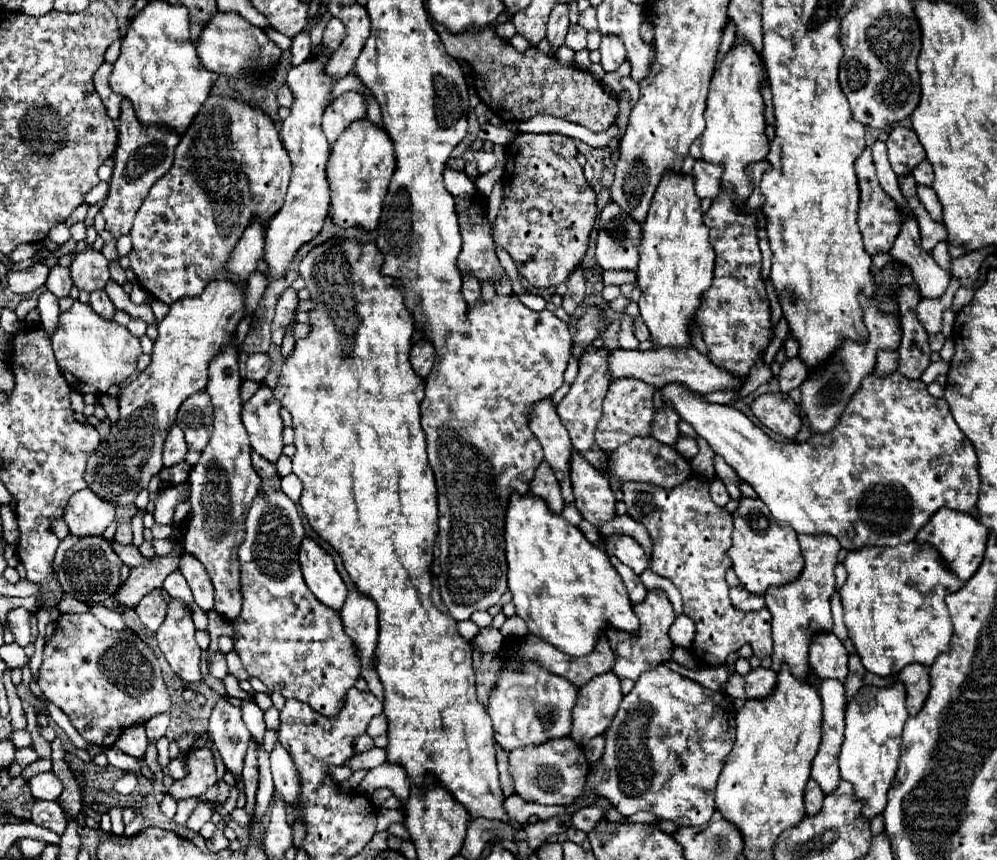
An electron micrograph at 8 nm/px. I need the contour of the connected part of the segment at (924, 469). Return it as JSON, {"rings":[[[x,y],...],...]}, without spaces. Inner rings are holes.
{"rings":[[[892,372],[890,376],[866,376],[862,380],[862,388],[852,396],[836,428],[824,436],[816,434],[806,442],[776,442],[740,410],[726,404],[712,404],[704,396],[686,392],[680,384],[666,384],[660,392],[664,402],[676,410],[680,420],[692,424],[696,434],[702,436],[710,448],[734,468],[738,478],[756,490],[778,526],[792,526],[800,534],[832,534],[846,550],[858,550],[864,544],[906,544],[916,538],[918,530],[938,508],[946,506],[970,512],[978,502],[980,476],[974,444],[970,444],[958,428],[944,398],[930,396],[922,380],[910,380],[900,372]]]}

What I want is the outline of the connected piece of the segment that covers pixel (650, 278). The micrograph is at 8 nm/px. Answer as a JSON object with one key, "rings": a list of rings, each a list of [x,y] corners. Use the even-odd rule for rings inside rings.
{"rings":[[[666,172],[660,180],[648,216],[642,224],[638,286],[642,298],[638,300],[640,316],[650,330],[656,348],[690,344],[688,326],[700,296],[712,284],[714,248],[710,244],[708,228],[702,222],[700,200],[694,192],[694,176],[680,172]]]}

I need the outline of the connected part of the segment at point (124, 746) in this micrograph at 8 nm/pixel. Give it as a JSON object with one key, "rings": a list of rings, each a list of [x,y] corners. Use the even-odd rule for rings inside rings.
{"rings":[[[136,724],[134,728],[126,728],[126,732],[122,732],[122,736],[118,736],[116,748],[128,756],[144,756],[144,752],[146,752],[146,730],[144,730],[144,726]]]}

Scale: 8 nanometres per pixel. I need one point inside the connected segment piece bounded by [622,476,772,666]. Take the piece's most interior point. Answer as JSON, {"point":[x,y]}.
{"point":[690,534]}

